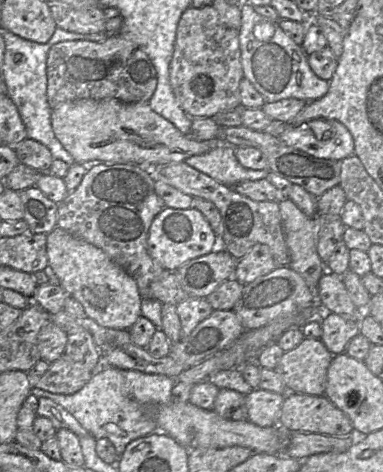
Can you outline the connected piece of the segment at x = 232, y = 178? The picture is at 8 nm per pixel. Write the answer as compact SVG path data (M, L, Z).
M218 146L204 154L191 156L185 162L220 184L231 188L242 181L266 179L270 170L243 167L235 156L235 147L238 146Z

